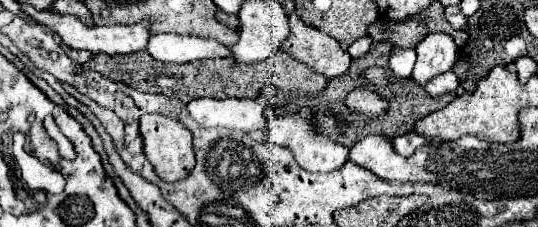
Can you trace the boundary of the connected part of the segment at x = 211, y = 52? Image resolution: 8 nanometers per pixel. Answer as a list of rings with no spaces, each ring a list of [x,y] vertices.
[[[154,34],[148,42],[150,56],[158,62],[174,62],[174,64],[184,64],[176,60],[204,60],[204,58],[228,58],[232,56],[230,48],[220,44],[218,40],[208,40],[208,38],[198,38],[198,36],[180,36],[180,34]]]

